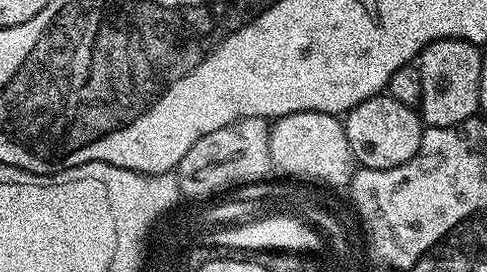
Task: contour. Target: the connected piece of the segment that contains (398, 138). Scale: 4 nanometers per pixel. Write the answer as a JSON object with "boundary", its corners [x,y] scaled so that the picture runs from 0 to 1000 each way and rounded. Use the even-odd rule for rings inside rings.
{"boundary":[[[780,342],[731,379],[710,412],[702,460],[723,588],[758,621],[807,621],[838,599],[858,563],[873,478],[862,426],[799,342]]]}

